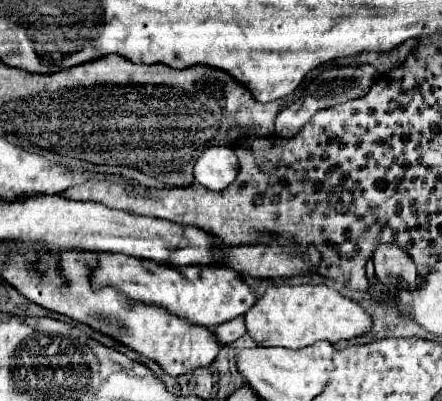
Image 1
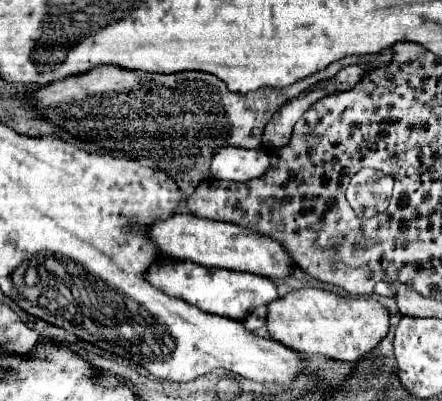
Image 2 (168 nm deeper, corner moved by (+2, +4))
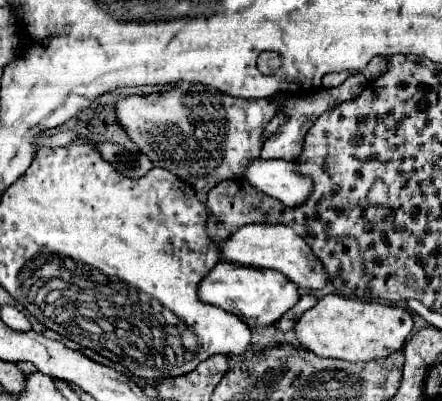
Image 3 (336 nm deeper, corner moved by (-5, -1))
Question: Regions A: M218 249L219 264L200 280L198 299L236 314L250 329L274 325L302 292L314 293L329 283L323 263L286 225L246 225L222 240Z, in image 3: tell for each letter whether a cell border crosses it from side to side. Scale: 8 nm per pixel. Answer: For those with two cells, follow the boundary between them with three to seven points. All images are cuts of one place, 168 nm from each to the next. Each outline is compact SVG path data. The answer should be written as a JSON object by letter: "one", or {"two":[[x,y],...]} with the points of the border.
{"A":{"two":[[219,262],[224,261],[251,267],[275,269],[287,277],[300,293]]}}

